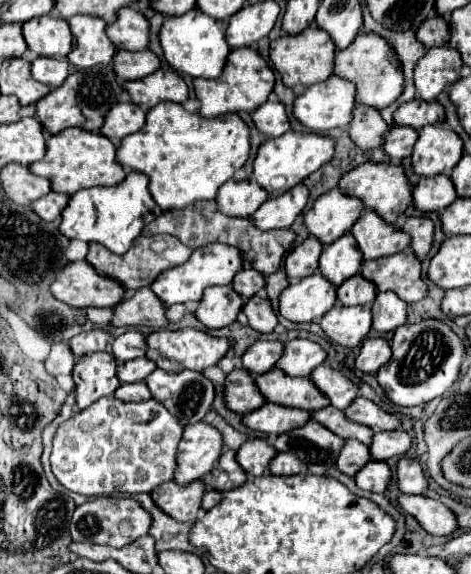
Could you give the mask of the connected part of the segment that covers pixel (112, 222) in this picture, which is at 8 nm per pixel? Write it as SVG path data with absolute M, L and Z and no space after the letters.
M129 172L117 186L95 186L75 192L69 204L61 212L59 230L67 238L79 238L83 242L99 242L115 254L129 250L133 240L141 234L143 226L161 216L161 208L151 200L149 180L141 172Z

